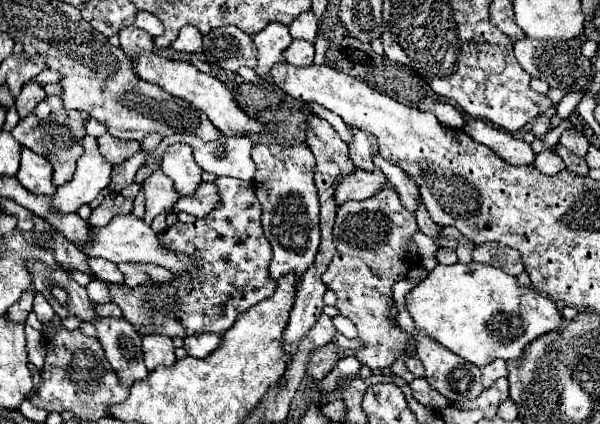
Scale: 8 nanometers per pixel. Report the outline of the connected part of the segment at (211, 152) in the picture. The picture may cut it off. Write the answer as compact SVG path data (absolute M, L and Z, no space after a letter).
M169 135L161 141L155 155L161 157L165 147L173 143L187 143L195 151L197 165L213 173L215 177L235 177L243 181L253 181L255 175L255 163L251 159L251 139L245 135L221 135L213 143L205 143L203 139L197 139L197 135Z

